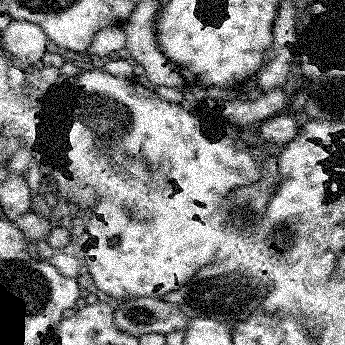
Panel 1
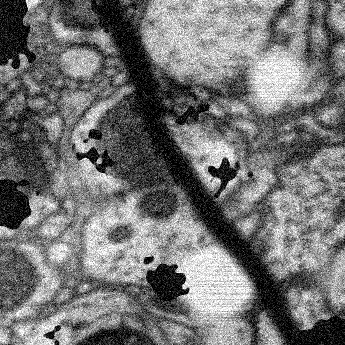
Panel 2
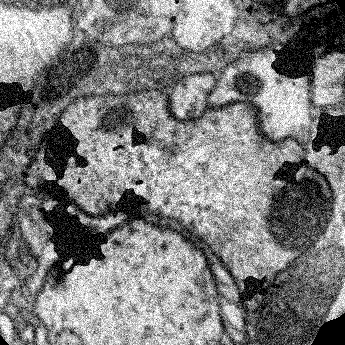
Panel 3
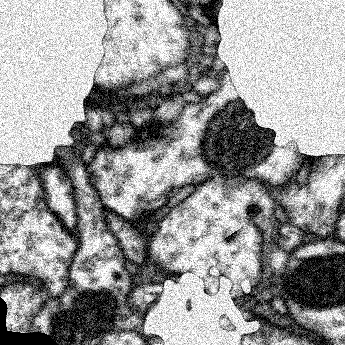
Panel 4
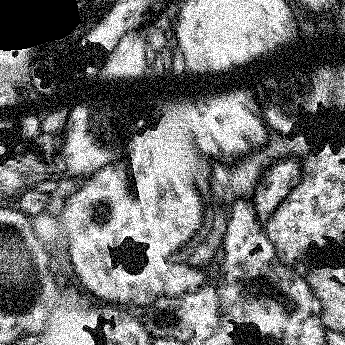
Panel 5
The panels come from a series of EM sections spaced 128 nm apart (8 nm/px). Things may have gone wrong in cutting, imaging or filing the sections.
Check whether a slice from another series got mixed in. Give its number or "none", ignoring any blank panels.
3

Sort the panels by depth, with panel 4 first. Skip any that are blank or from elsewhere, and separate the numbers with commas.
4, 5, 2, 1

